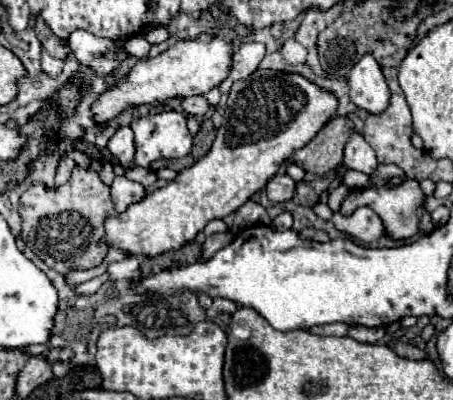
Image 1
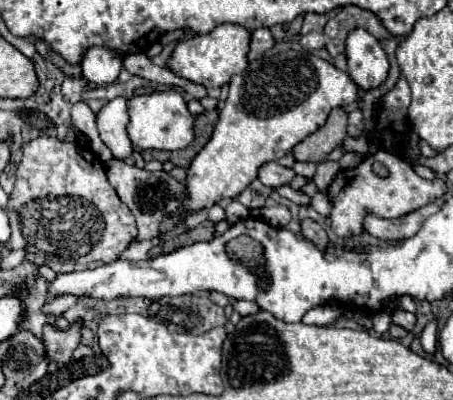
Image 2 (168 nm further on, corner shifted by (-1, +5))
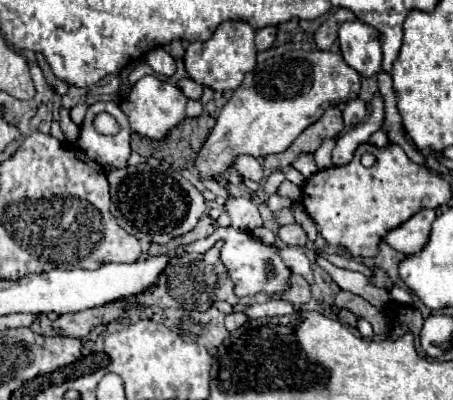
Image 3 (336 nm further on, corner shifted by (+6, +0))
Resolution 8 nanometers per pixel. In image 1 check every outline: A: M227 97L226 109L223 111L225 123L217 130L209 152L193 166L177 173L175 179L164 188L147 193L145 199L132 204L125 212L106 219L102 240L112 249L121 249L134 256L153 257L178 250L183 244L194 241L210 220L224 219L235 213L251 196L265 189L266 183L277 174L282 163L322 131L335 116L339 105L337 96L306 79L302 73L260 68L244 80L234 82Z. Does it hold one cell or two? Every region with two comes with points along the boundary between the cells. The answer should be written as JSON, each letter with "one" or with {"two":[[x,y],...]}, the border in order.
{"A":"one"}

